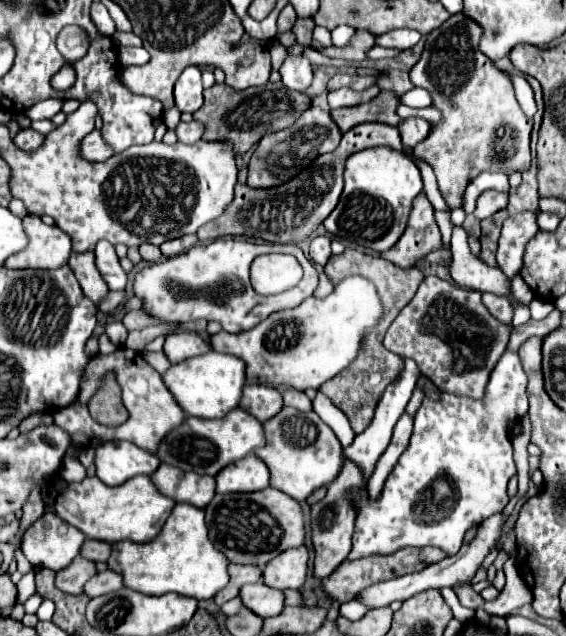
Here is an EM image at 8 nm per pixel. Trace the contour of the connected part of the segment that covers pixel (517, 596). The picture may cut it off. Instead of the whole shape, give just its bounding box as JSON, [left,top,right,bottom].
[484,558,532,616]

